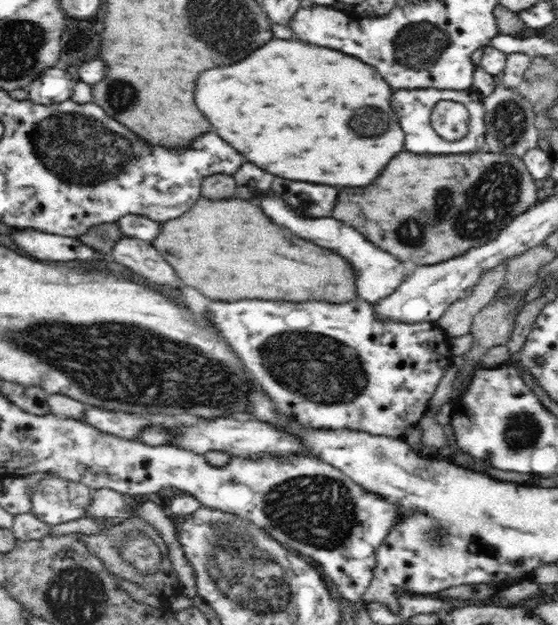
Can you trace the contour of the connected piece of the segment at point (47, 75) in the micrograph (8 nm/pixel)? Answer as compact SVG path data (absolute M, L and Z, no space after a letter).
M43 69L25 88L29 91L28 99L33 103L51 105L70 99L75 80L65 69Z

